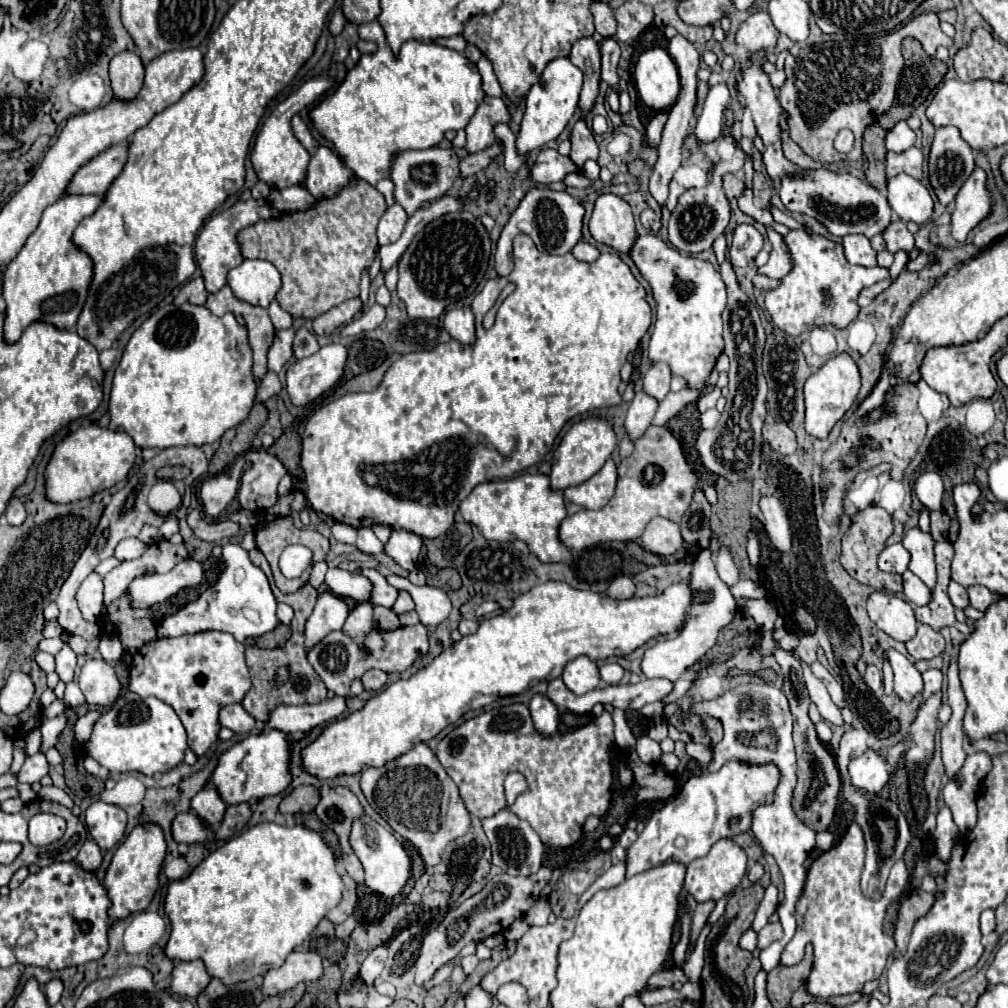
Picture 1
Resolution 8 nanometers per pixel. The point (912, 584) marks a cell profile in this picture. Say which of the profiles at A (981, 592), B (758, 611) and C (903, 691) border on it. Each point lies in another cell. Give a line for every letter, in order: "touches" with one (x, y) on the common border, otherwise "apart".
A: apart
B: apart
C: apart

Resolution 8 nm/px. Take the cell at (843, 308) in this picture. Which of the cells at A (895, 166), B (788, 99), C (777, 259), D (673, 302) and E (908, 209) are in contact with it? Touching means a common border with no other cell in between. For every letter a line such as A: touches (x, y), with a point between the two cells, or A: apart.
A: apart
B: apart
C: touches (789, 256)
D: apart
E: apart

